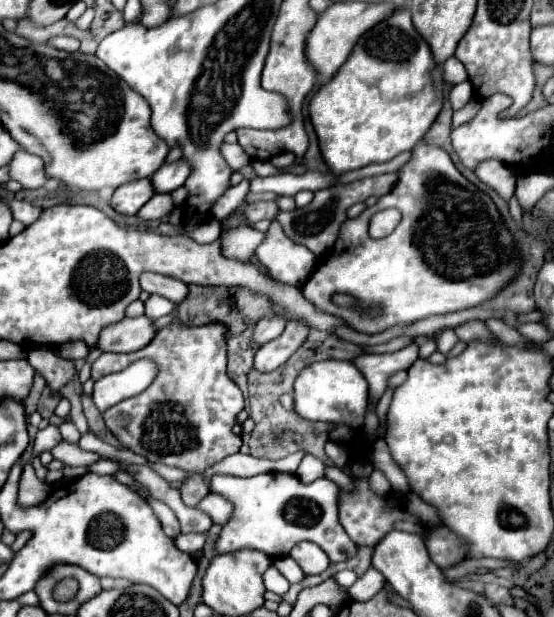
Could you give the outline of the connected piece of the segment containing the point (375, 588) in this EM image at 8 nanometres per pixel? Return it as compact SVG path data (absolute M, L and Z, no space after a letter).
M371 567L355 585L349 587L349 595L351 595L351 599L367 601L367 599L371 599L373 595L377 595L383 587L385 587L383 575L379 575L377 569Z

